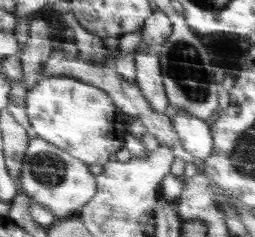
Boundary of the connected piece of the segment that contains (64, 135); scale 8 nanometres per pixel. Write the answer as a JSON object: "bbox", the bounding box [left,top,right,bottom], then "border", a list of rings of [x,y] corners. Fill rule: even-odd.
{"bbox":[26,76,124,165],"border":[[[46,76],[27,90],[26,115],[36,135],[92,165],[104,165],[124,143],[124,119],[108,93],[68,76]]]}

